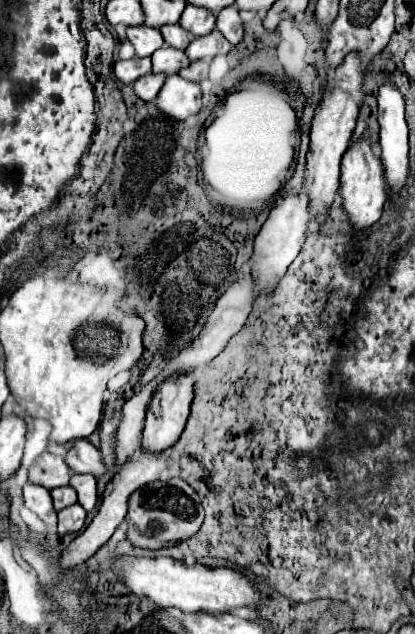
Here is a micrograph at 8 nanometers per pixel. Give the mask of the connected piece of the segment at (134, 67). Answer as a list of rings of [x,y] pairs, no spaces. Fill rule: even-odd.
[[[132,57],[128,61],[116,61],[114,63],[114,75],[122,83],[134,83],[138,77],[148,75],[150,69],[150,57]]]

